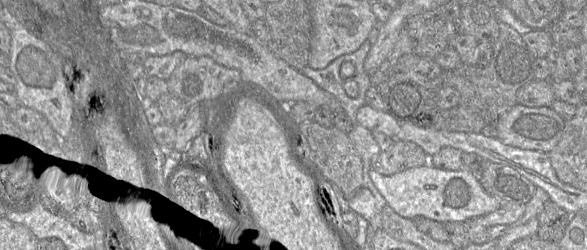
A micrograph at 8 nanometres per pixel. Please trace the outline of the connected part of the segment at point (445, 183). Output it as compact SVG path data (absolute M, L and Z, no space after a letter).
M427 164L393 175L382 175L370 169L369 176L381 195L397 214L404 218L426 217L441 223L464 222L500 208L505 202L487 193L476 175L468 169L441 170Z

